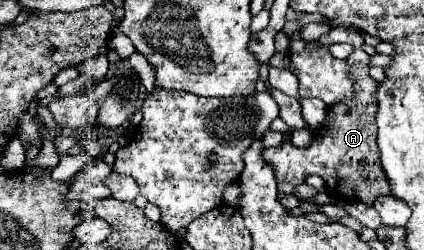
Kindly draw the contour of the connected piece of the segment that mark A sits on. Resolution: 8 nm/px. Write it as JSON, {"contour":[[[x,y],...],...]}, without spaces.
{"contour":[[[355,49],[347,63],[351,67],[351,73],[355,75],[355,99],[351,103],[337,103],[335,107],[329,107],[325,123],[321,125],[319,137],[313,139],[313,143],[307,149],[300,149],[287,143],[281,143],[279,147],[269,147],[263,151],[267,155],[267,163],[275,167],[275,177],[279,191],[285,195],[291,195],[297,185],[305,183],[307,175],[319,175],[327,183],[327,191],[335,197],[347,197],[347,199],[359,199],[367,205],[373,205],[377,197],[389,195],[391,185],[387,181],[387,175],[381,167],[379,149],[375,149],[377,139],[377,81],[369,75],[371,69],[371,57],[363,49]]]}

